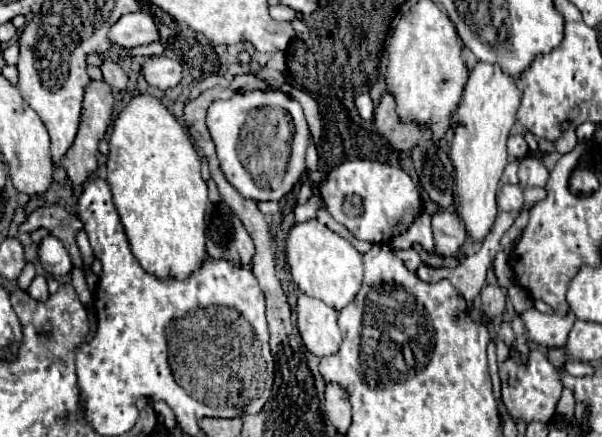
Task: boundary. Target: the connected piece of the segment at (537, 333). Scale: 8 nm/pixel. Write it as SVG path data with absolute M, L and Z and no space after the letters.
M535 307L521 313L527 339L533 345L541 347L563 347L567 343L567 335L575 323L575 313L569 311L567 315L559 313L541 313Z

